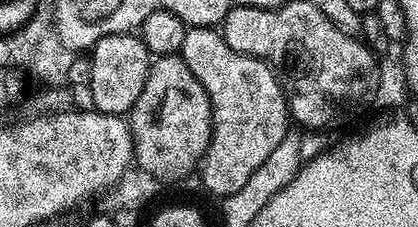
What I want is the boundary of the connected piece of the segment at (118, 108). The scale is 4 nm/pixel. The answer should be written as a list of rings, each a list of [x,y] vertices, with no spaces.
[[[134,32],[114,33],[102,37],[90,50],[91,58],[91,101],[96,110],[101,113],[116,115],[130,114],[131,108],[137,103],[137,95],[145,87],[147,72],[153,60],[152,54],[147,52],[142,36]]]

